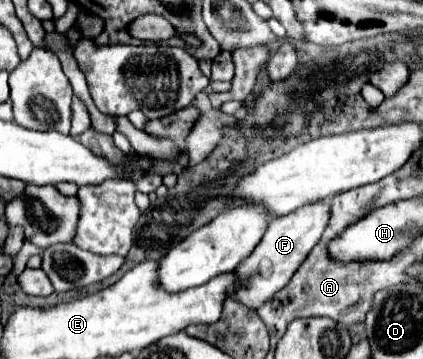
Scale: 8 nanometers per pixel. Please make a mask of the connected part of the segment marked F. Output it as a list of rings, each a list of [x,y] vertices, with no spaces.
[[[317,201],[317,203],[311,203],[311,205],[299,207],[297,211],[289,213],[289,215],[281,215],[281,217],[271,219],[261,243],[235,269],[237,277],[241,275],[241,279],[245,277],[249,281],[247,287],[237,291],[239,301],[243,305],[247,305],[249,309],[259,309],[281,287],[285,287],[287,281],[291,279],[291,275],[297,271],[297,267],[309,255],[309,251],[319,243],[327,223],[329,223],[329,201]]]

